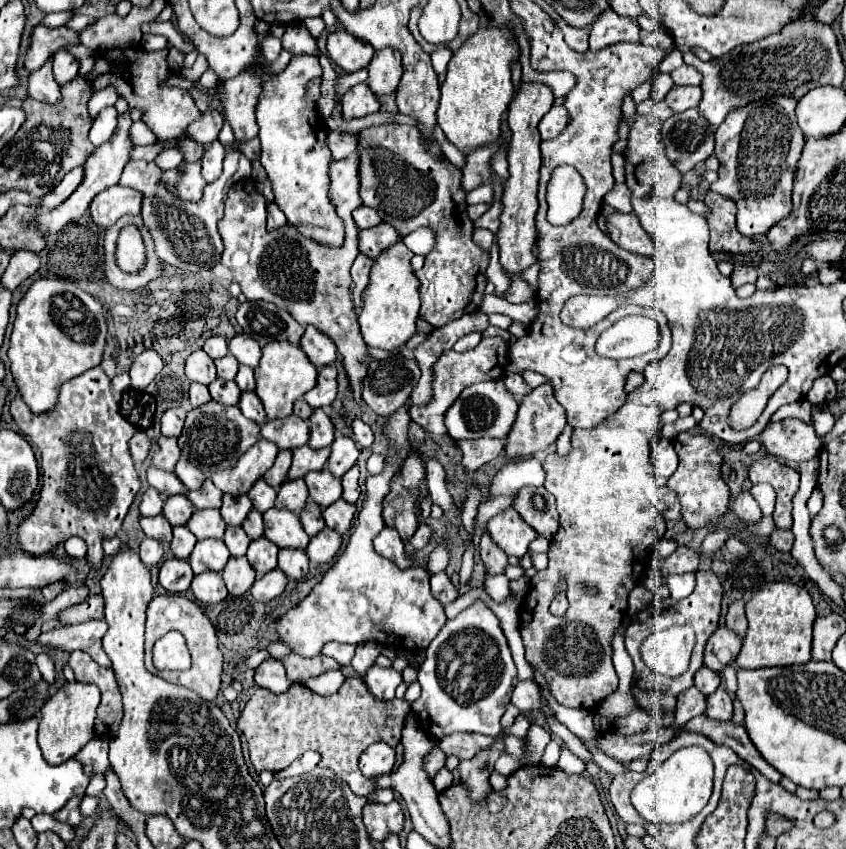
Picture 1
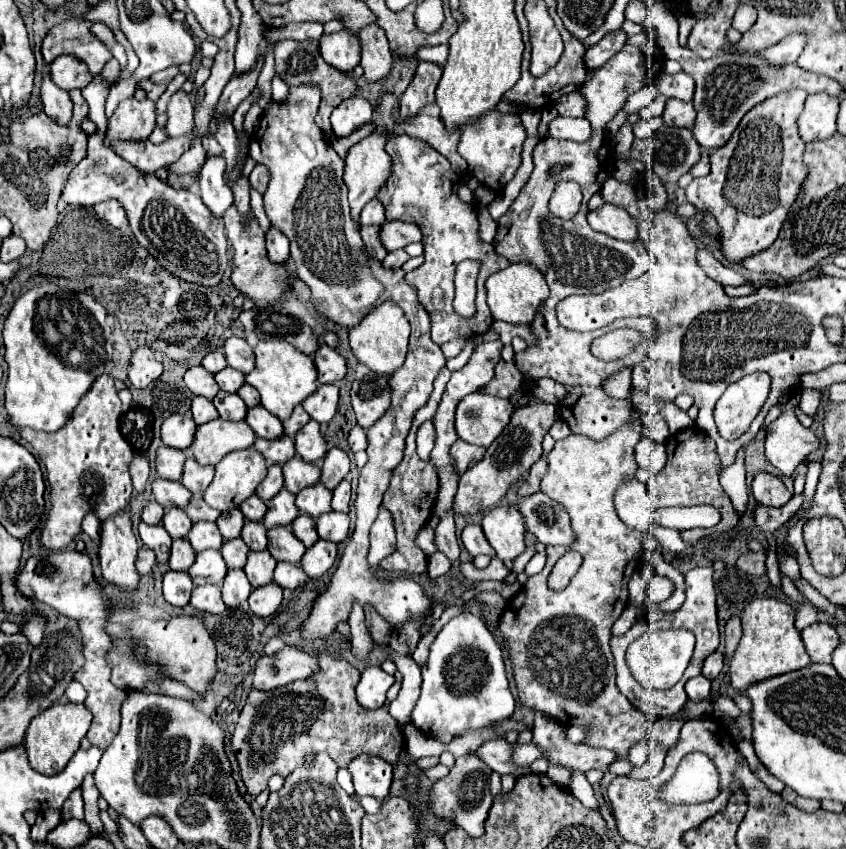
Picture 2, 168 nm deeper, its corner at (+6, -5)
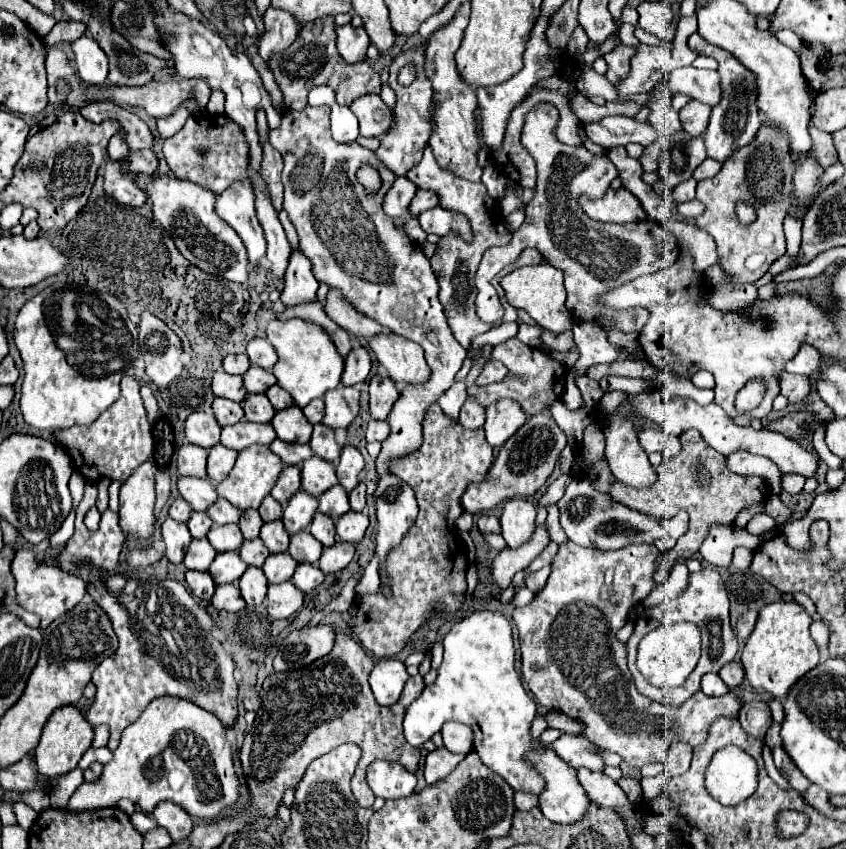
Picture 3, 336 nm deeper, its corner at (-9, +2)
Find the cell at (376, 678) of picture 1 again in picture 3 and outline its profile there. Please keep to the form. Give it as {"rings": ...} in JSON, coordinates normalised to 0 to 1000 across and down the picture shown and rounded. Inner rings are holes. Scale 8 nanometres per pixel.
{"rings":[[[450,776],[446,779],[443,788],[439,790],[436,807],[441,812],[441,819],[448,830],[465,830],[474,814],[479,802],[483,800],[483,793],[472,776]]]}

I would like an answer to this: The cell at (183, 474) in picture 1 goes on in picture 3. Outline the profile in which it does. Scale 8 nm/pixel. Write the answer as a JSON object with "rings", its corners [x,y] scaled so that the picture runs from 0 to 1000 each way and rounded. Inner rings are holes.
{"rings":[[[257,522],[254,527],[247,529],[247,538],[245,538],[245,562],[252,569],[264,567],[268,562],[268,557],[273,555],[278,541],[280,541],[280,531],[268,529],[261,522]]]}

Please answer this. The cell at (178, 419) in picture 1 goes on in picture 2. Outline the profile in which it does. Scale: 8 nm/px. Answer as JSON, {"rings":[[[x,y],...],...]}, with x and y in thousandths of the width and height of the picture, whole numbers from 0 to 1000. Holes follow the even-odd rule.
{"rings":[[[203,488],[191,499],[191,521],[194,525],[201,528],[220,530],[222,525],[227,525],[229,511],[232,511],[232,497],[215,488]]]}

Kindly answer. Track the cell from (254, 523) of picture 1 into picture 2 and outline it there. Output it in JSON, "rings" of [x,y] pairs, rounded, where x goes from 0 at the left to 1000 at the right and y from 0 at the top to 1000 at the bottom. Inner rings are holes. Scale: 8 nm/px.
{"rings":[[[291,615],[286,622],[286,636],[293,641],[296,648],[314,648],[317,634],[314,622],[310,615]]]}

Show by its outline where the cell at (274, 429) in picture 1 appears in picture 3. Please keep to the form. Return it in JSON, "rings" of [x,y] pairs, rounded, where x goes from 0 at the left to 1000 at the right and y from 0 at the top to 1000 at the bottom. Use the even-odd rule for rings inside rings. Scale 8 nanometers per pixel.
{"rings":[[[325,517],[320,522],[320,531],[332,538],[337,548],[353,548],[363,538],[368,538],[368,527],[365,524],[353,524],[353,522],[337,522],[332,517]]]}

